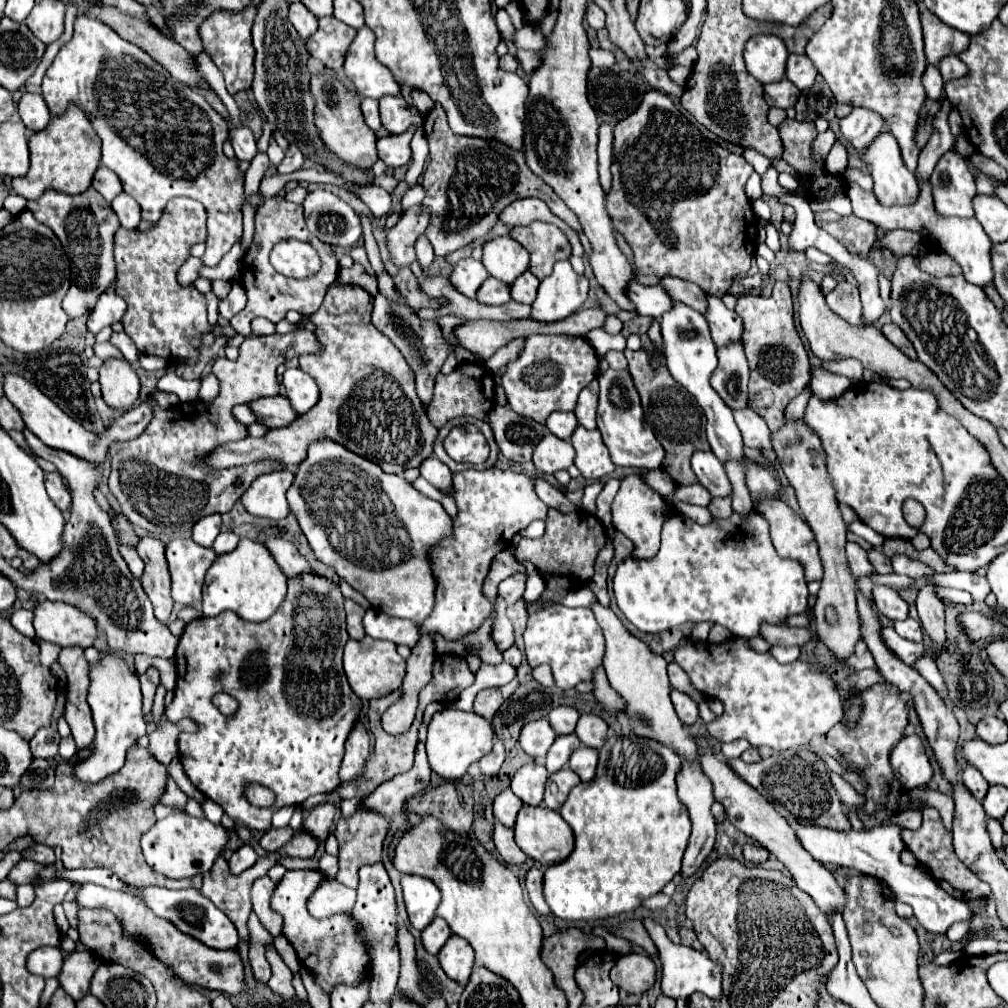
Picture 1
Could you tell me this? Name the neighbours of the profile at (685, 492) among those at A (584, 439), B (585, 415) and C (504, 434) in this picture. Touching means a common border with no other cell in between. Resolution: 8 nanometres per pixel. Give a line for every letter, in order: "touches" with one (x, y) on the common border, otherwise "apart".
A: apart
B: apart
C: apart

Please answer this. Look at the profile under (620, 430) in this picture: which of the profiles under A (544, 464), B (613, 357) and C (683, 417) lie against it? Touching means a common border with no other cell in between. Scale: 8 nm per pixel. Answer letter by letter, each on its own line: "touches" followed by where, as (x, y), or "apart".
A: apart
B: touches (618, 368)
C: touches (644, 416)

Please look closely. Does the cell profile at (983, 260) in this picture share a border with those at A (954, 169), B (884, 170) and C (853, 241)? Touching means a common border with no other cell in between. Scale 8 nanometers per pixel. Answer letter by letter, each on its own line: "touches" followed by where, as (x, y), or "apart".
A: touches (939, 212)
B: touches (896, 205)
C: touches (865, 218)

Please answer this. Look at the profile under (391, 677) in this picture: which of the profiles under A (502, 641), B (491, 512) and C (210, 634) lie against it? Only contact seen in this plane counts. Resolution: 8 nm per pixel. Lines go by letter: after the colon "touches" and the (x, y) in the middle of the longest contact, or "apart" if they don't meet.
A: apart
B: touches (405, 674)
C: touches (345, 675)

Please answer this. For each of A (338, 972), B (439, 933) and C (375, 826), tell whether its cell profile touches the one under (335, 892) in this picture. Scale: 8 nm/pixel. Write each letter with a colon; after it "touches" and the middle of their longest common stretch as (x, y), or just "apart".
A: touches (321, 918)
B: apart
C: touches (345, 884)

